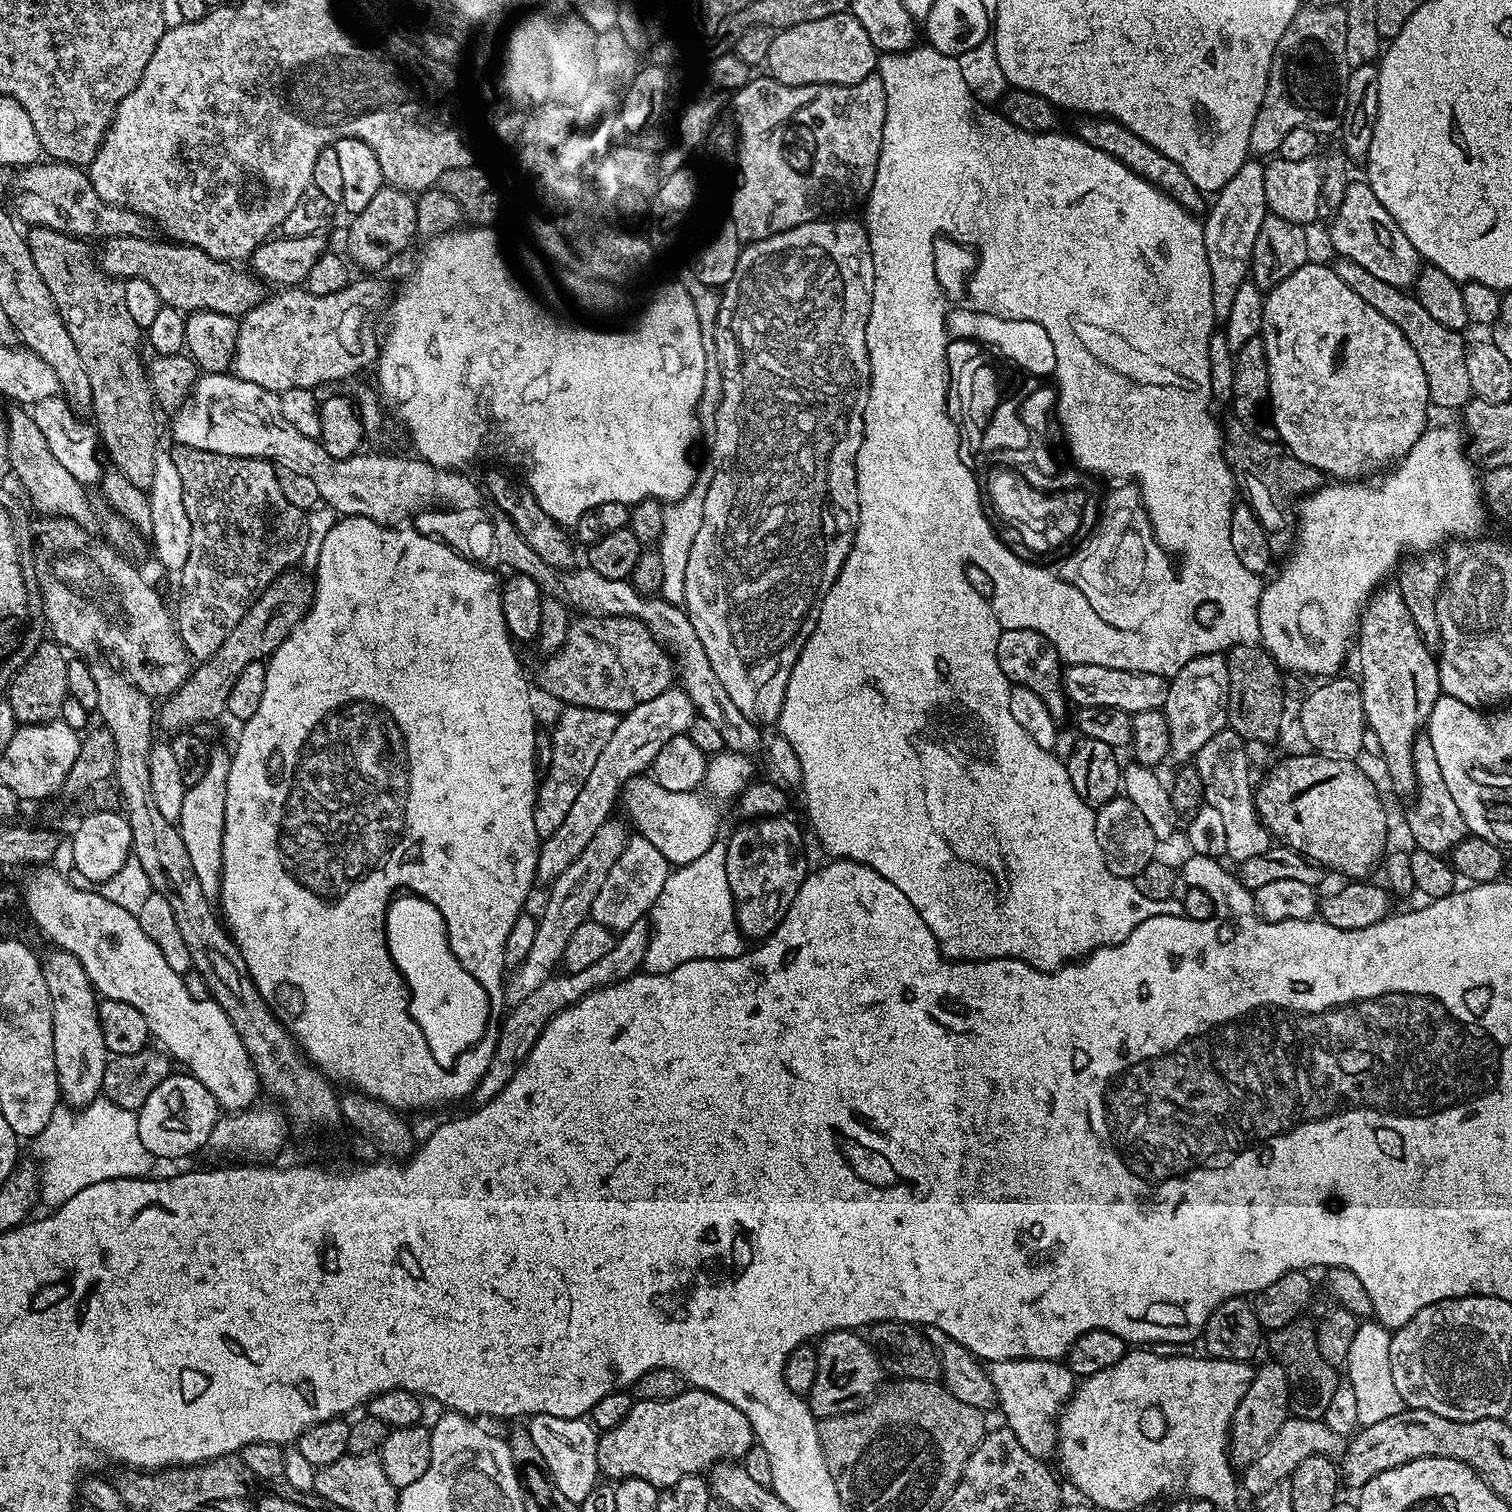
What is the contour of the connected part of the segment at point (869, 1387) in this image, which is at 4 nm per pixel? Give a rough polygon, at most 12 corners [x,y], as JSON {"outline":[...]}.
{"outline":[[859,1331],[819,1337],[807,1394],[817,1421],[871,1398],[885,1369]]}

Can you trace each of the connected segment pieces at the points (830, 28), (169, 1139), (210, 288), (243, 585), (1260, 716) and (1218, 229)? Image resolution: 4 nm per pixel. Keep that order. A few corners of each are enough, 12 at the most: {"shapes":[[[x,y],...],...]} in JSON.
{"shapes":[[[845,10],[776,32],[767,71],[786,86],[857,84],[878,68]],[[190,1074],[154,1086],[138,1138],[154,1158],[207,1145],[214,1094]],[[116,236],[103,275],[145,279],[161,305],[241,317],[255,275],[183,242]],[[171,454],[190,518],[174,623],[226,642],[303,561],[308,521],[266,460]],[[1238,644],[1229,666],[1229,725],[1274,739],[1284,716],[1280,665]],[[1249,158],[1203,217],[1217,321],[1252,271],[1264,164]]]}

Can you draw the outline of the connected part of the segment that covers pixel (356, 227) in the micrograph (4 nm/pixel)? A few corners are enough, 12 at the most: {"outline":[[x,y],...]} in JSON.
{"outline":[[382,186],[348,228],[347,259],[376,274],[411,242],[411,195]]}

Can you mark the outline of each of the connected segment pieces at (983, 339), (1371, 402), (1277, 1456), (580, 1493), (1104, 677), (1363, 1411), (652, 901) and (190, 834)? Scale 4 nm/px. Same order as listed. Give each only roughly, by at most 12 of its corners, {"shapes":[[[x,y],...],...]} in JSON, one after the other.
{"shapes":[[[954,306],[951,339],[996,346],[1034,376],[1056,371],[1036,322]],[[1335,267],[1267,289],[1279,443],[1325,477],[1395,465],[1426,370]],[[1289,1416],[1240,1482],[1257,1497],[1308,1457],[1343,1455],[1323,1420]],[[538,1414],[526,1431],[554,1486],[580,1505],[601,1475],[597,1429]],[[1069,664],[1064,695],[1077,709],[1161,710],[1158,674]],[[1361,1321],[1347,1354],[1361,1427],[1404,1411],[1391,1331]],[[629,835],[590,919],[619,934],[645,919],[670,865]],[[213,747],[178,821],[209,898],[222,886],[232,752]]]}

